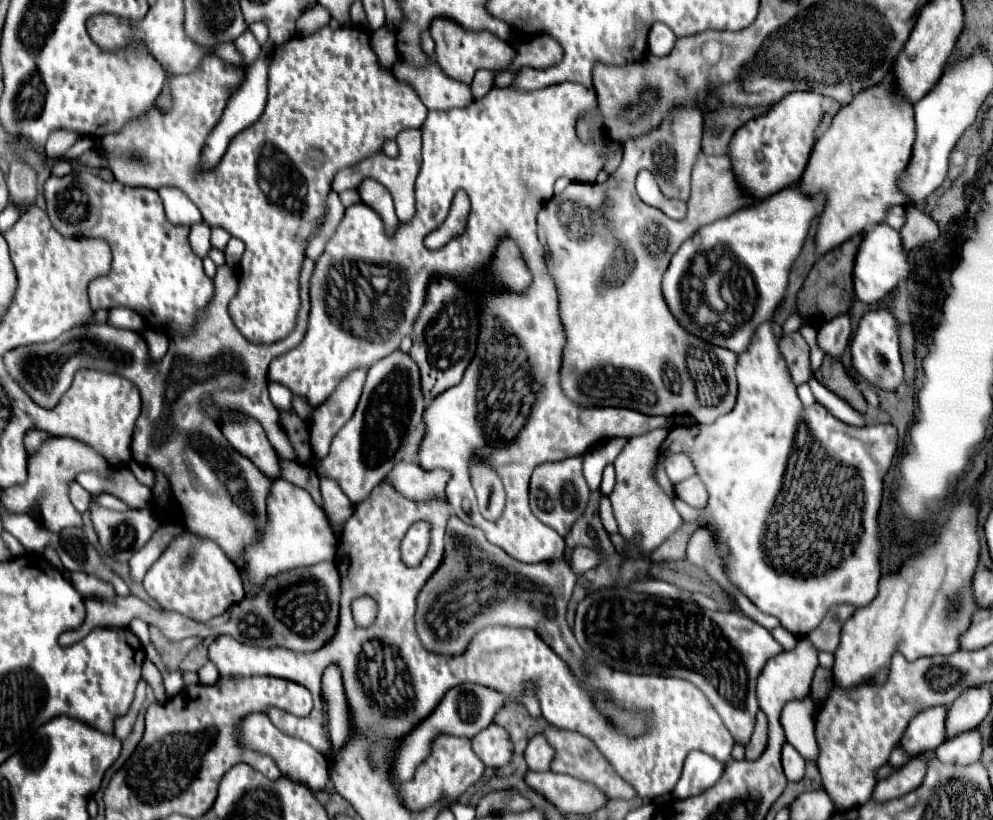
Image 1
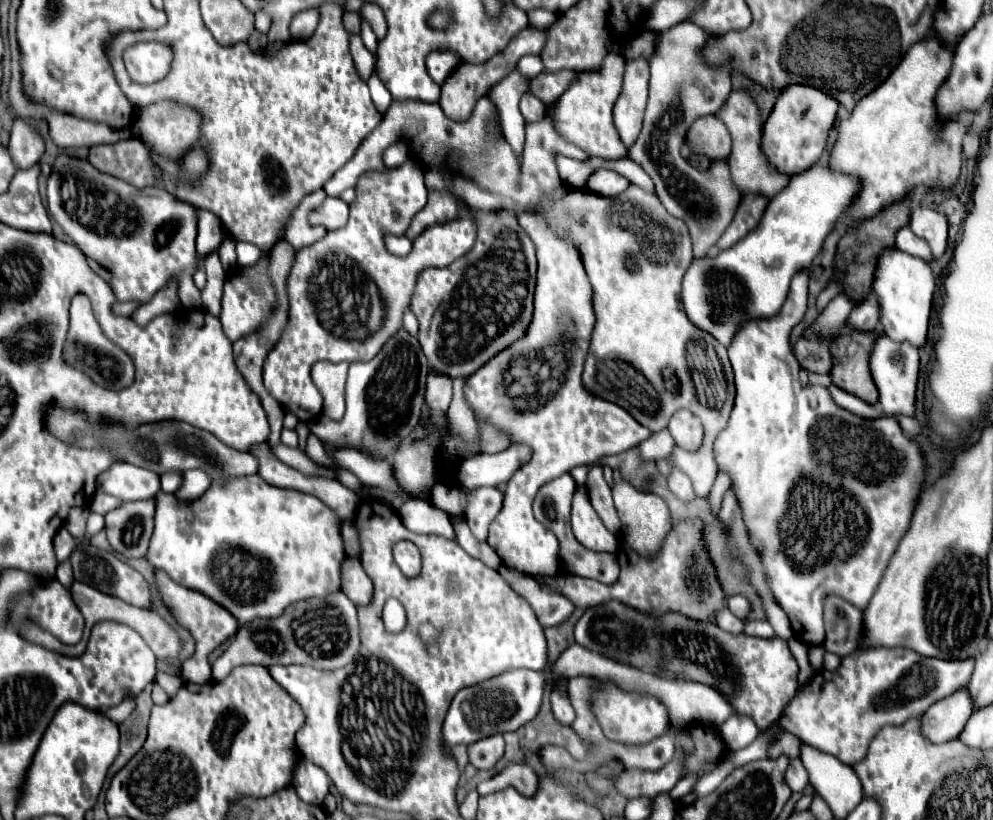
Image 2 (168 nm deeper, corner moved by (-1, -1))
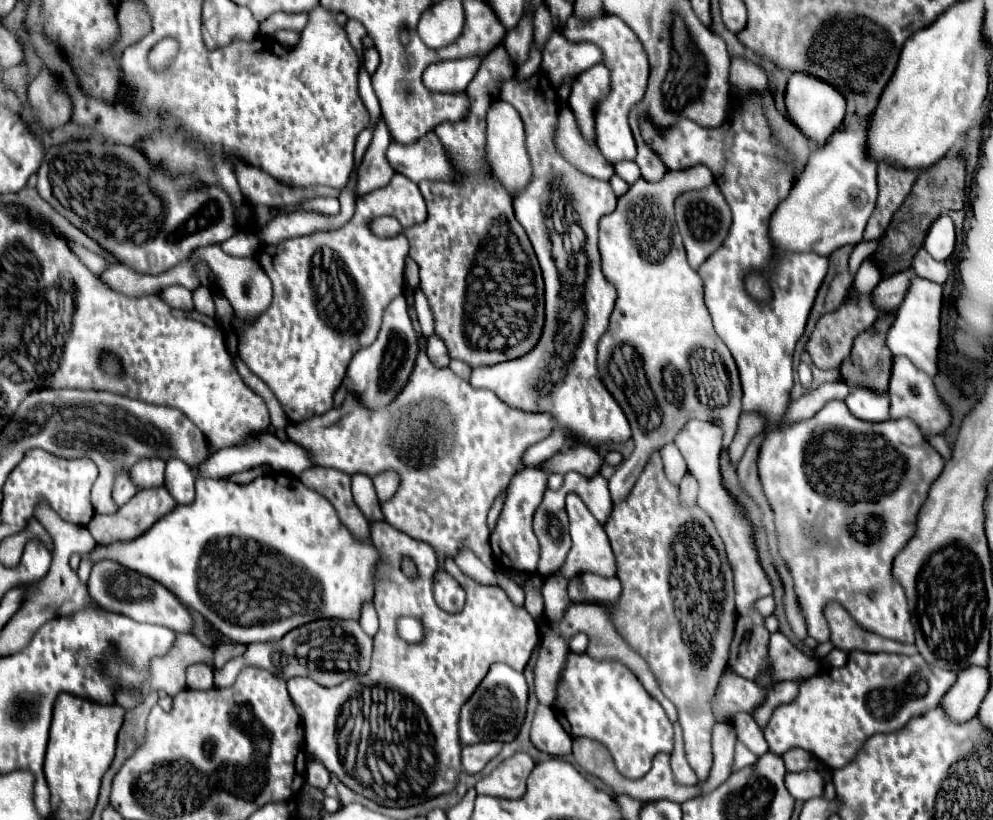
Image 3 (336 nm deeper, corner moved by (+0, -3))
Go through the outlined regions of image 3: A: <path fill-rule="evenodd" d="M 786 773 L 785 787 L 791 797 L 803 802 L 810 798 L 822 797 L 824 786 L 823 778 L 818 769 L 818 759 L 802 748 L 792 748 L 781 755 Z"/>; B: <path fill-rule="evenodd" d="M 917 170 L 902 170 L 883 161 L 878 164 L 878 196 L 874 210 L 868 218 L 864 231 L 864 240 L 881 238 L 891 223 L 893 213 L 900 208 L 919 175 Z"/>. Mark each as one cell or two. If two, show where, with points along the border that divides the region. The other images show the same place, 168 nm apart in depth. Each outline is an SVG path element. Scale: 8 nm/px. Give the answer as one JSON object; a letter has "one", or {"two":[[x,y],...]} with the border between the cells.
{"A":{"two":[[816,770],[813,768],[804,771],[786,772]]},"B":"one"}

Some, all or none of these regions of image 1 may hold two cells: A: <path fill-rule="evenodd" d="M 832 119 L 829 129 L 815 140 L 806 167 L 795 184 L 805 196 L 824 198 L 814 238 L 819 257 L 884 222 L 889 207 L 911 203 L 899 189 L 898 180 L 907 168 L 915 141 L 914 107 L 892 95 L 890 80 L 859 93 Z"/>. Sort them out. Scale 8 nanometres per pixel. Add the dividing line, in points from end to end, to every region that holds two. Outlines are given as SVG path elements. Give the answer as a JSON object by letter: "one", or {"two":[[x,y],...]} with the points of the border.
{"A":"one"}

